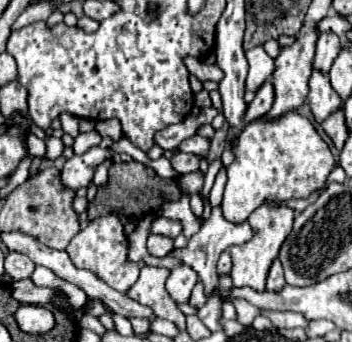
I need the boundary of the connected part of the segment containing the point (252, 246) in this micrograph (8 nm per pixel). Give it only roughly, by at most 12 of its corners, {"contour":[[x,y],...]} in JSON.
{"contour":[[265,201],[253,237],[229,249],[235,287],[265,289],[269,265],[293,227],[291,207]]}

